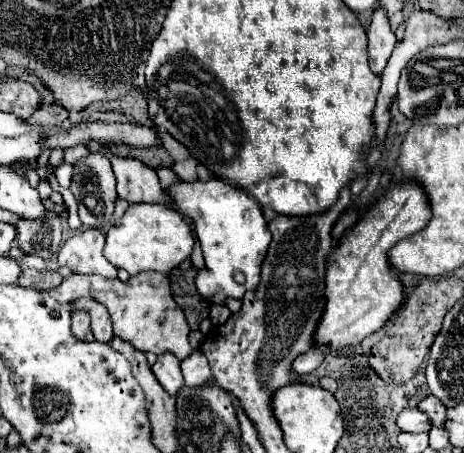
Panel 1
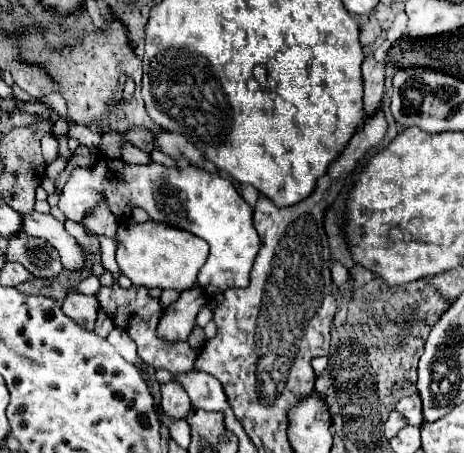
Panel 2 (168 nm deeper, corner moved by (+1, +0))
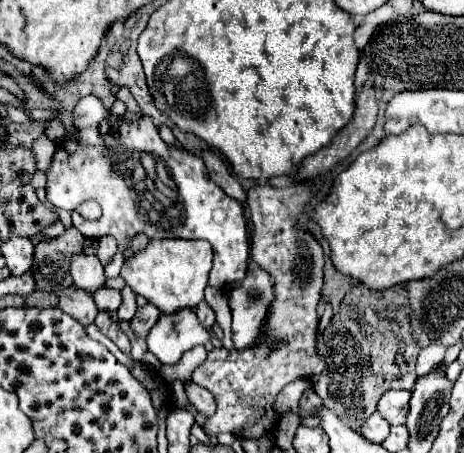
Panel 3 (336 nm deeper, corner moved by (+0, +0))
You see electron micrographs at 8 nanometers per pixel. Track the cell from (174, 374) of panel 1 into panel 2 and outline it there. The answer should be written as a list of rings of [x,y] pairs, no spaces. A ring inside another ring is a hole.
[[[170,381],[170,383],[162,383],[160,385],[160,397],[162,397],[162,409],[172,415],[174,419],[184,419],[186,413],[190,411],[192,403],[190,397],[186,395],[184,387],[178,381]]]

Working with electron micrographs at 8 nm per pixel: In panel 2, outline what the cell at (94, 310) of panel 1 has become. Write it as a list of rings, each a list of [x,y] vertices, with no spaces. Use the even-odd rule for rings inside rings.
[[[100,309],[100,313],[98,313],[98,319],[96,319],[96,329],[94,329],[94,333],[96,335],[100,335],[100,337],[106,337],[110,331],[114,329],[114,325],[112,325],[112,319]]]

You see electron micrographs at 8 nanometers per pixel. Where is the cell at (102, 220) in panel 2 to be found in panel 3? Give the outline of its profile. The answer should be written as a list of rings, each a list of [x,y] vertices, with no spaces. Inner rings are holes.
[[[103,237],[103,239],[99,241],[99,247],[97,247],[97,253],[95,253],[95,255],[97,255],[97,259],[101,261],[101,265],[105,267],[107,263],[113,261],[115,251],[117,251],[115,239],[113,239],[113,237]]]

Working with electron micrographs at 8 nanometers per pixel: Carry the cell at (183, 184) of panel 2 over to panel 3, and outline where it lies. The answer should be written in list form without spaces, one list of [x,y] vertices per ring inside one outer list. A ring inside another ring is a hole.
[[[87,95],[77,101],[73,107],[73,121],[77,131],[69,133],[61,143],[57,143],[55,155],[45,171],[47,175],[47,201],[53,203],[57,209],[71,211],[73,227],[87,239],[101,239],[105,235],[115,237],[117,247],[121,253],[127,253],[131,249],[131,241],[135,235],[145,233],[149,239],[205,239],[213,247],[213,269],[209,275],[211,287],[223,287],[227,283],[241,281],[247,273],[247,261],[249,261],[249,235],[247,235],[247,223],[245,223],[245,209],[235,199],[227,197],[221,187],[217,187],[209,173],[205,163],[199,155],[193,155],[185,149],[179,149],[177,145],[169,145],[159,137],[157,127],[153,125],[153,119],[149,115],[139,115],[133,121],[127,121],[121,115],[113,115],[111,109],[103,107],[103,101],[97,95]],[[99,123],[109,123],[109,133],[99,133]],[[93,199],[101,205],[103,215],[97,221],[83,219],[75,207],[83,201]]]

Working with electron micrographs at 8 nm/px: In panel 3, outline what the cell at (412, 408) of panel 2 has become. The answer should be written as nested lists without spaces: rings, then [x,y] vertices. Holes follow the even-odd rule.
[[[385,391],[377,403],[377,413],[391,425],[405,425],[411,391]]]

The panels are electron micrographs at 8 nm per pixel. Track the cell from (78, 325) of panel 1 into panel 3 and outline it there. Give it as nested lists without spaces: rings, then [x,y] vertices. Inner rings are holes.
[[[81,289],[71,291],[69,295],[59,297],[59,305],[57,305],[63,313],[71,315],[73,319],[77,319],[81,325],[89,325],[95,321],[95,315],[99,313],[91,293],[83,293]]]

